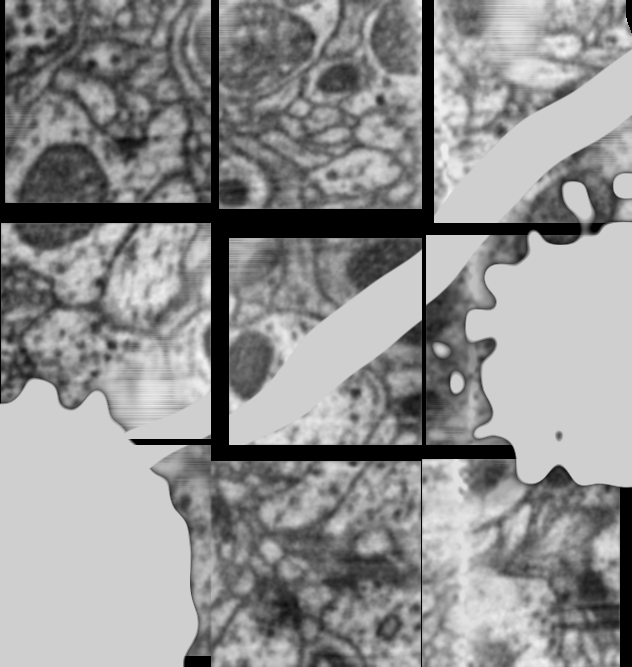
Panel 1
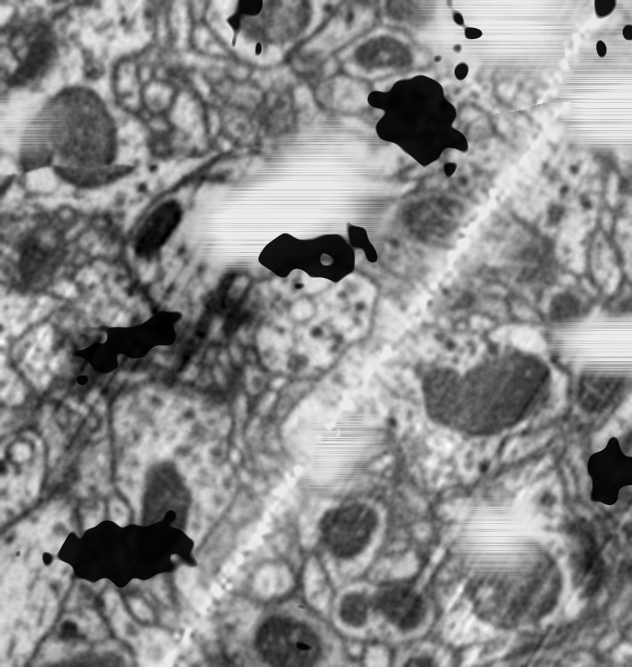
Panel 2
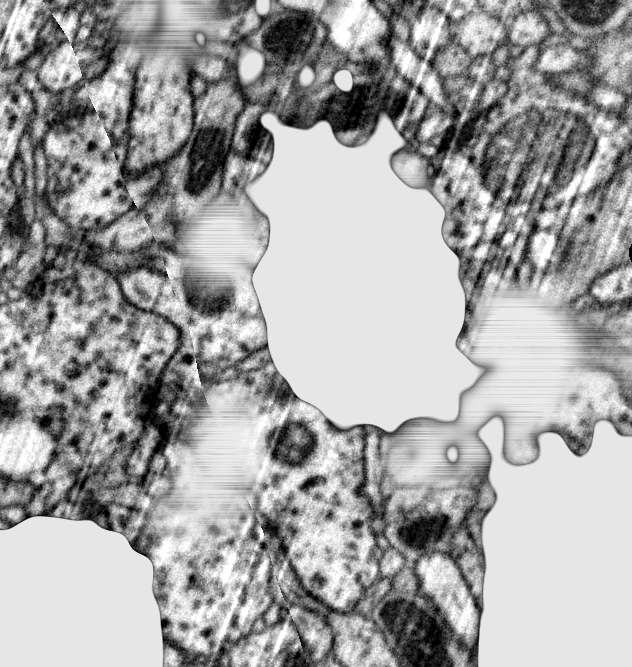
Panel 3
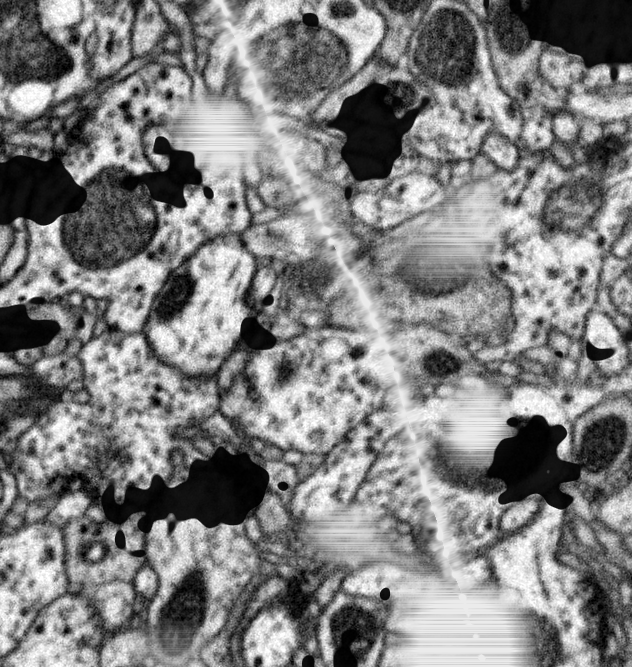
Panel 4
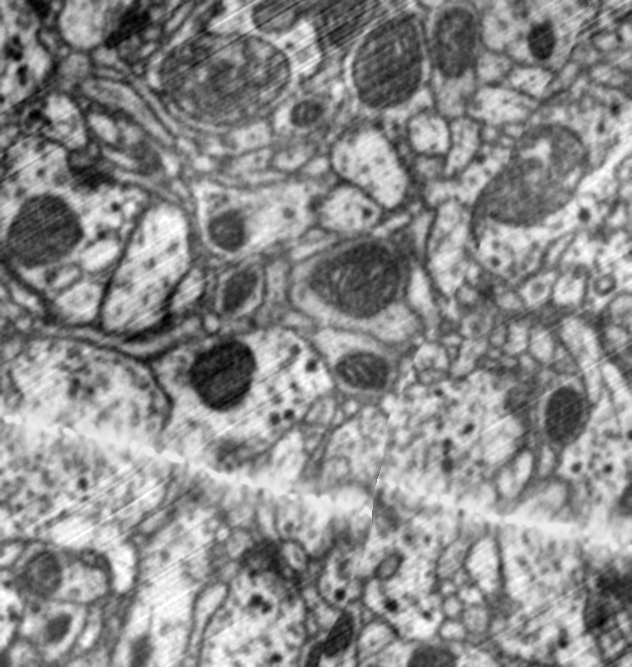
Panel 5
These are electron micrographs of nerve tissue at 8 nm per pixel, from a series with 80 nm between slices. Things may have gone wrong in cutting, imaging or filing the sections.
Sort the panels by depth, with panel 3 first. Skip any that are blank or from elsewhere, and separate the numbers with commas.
3, 5, 1, 4, 2

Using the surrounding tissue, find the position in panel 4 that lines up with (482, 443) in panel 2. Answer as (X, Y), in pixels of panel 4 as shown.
(485, 508)

